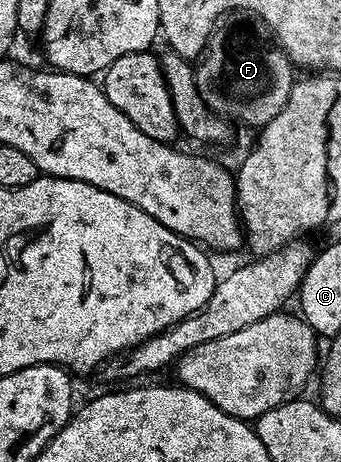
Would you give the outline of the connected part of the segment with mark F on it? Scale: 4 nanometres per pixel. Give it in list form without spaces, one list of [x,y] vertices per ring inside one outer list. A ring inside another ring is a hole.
[[[226,18],[210,35],[195,67],[197,88],[203,101],[216,115],[221,115],[237,125],[246,123],[249,127],[260,129],[273,120],[275,113],[279,113],[283,105],[287,105],[295,82],[295,68],[293,62],[286,57],[284,51],[271,38],[270,32],[260,22],[248,23],[245,19],[233,18]]]

